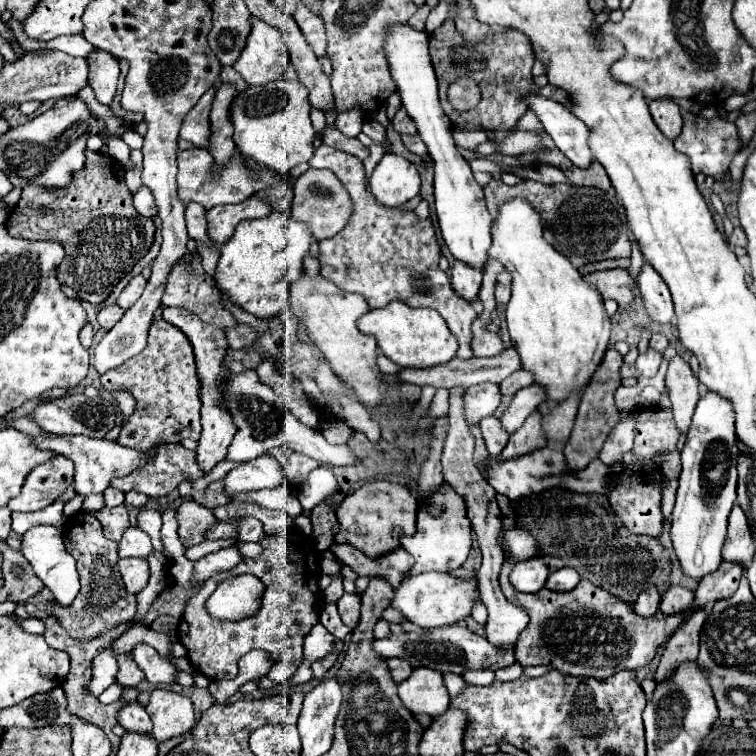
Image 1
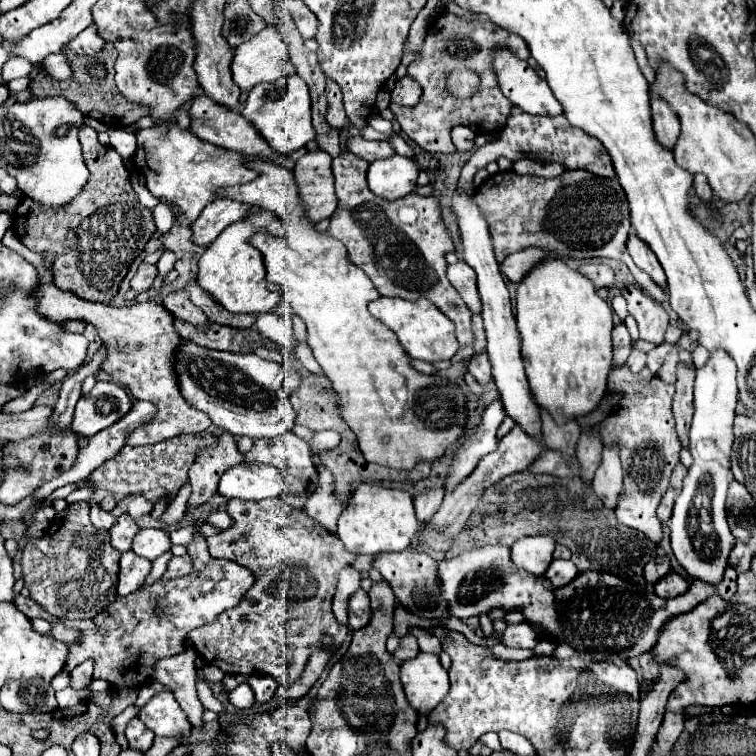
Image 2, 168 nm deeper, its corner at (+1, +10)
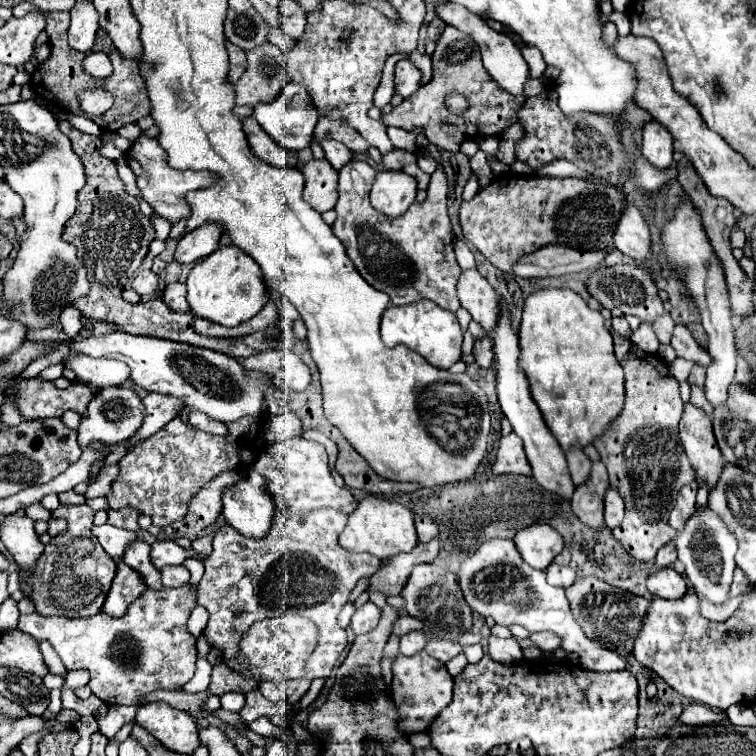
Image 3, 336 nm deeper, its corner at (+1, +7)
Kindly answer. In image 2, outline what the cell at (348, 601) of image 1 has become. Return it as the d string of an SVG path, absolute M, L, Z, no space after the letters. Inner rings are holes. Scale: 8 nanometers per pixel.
M359 589L349 597L349 627L361 629L367 625L369 617L371 617L369 595L363 589Z

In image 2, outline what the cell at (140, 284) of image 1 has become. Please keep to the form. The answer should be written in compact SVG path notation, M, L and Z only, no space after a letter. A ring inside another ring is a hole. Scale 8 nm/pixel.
M141 263L139 269L137 269L137 273L135 273L135 277L131 279L131 289L135 293L143 293L143 291L147 291L151 287L151 283L153 283L155 277L157 277L157 267Z

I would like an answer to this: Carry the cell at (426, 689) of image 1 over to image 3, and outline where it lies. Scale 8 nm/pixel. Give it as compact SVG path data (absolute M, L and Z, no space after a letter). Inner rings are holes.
M425 650L413 656L395 656L393 658L393 682L391 682L391 696L395 702L399 730L405 734L425 732L429 730L431 722L439 716L439 712L451 702L453 696L453 678L449 676L443 662L429 656Z

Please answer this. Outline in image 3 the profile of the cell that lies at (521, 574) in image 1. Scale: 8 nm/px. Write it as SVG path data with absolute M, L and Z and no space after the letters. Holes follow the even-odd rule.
M533 524L533 526L521 528L517 530L513 540L523 560L539 570L545 570L565 546L563 536L547 524Z

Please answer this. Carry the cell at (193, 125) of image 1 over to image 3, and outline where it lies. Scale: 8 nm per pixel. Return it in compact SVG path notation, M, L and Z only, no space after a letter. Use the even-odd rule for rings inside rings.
M245 118L243 130L247 134L247 140L249 140L253 154L259 160L278 168L283 166L295 167L297 165L298 153L285 150L281 144L275 144L275 140L271 140L271 136L257 124L255 118Z

